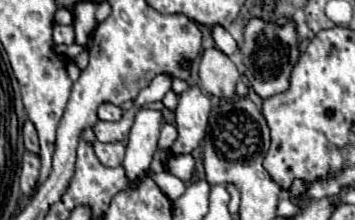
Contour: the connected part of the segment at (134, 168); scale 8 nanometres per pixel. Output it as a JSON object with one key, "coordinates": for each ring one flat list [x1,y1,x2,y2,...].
{"coordinates":[[144,108,136,112,122,164,130,182,138,182,138,178,144,178,148,174,152,156,158,148,160,126,162,126,162,112]]}

